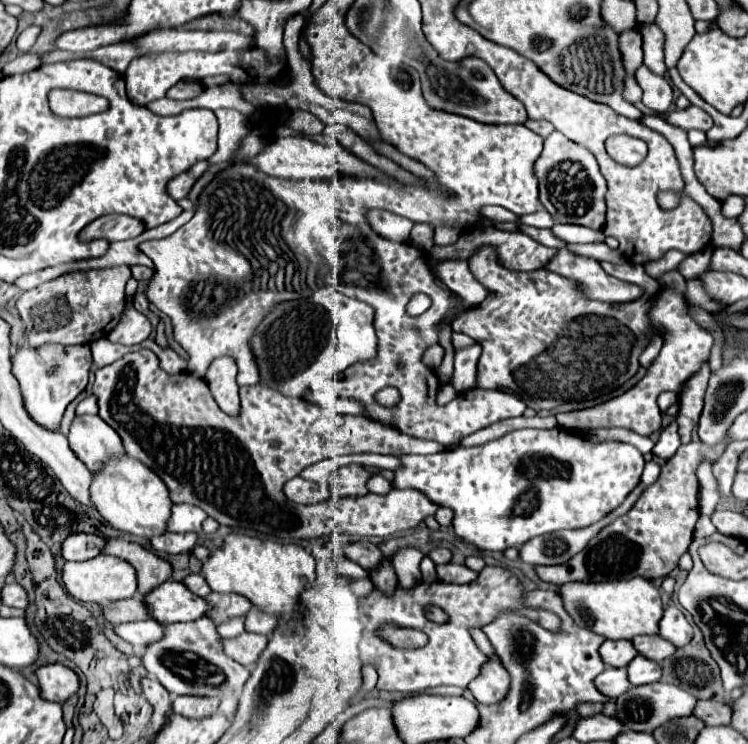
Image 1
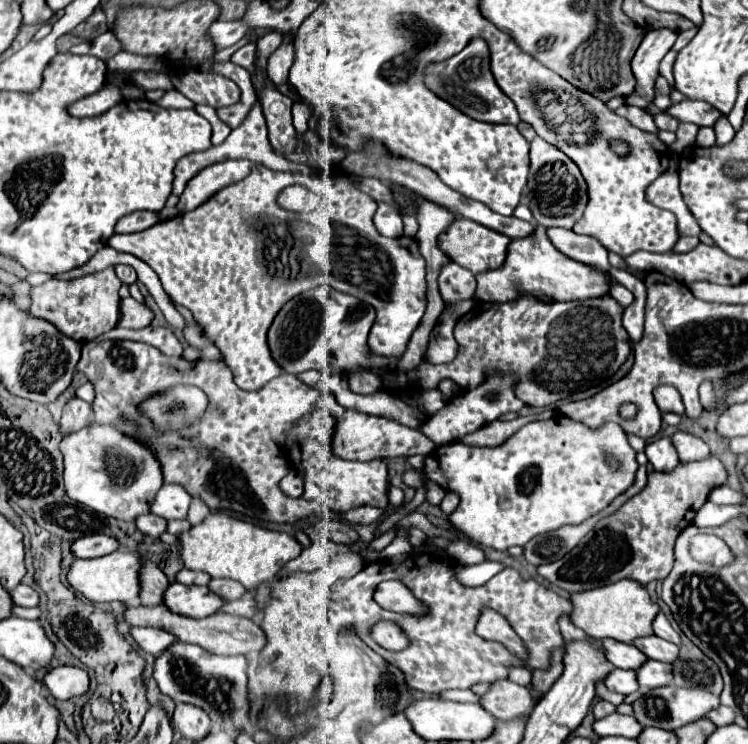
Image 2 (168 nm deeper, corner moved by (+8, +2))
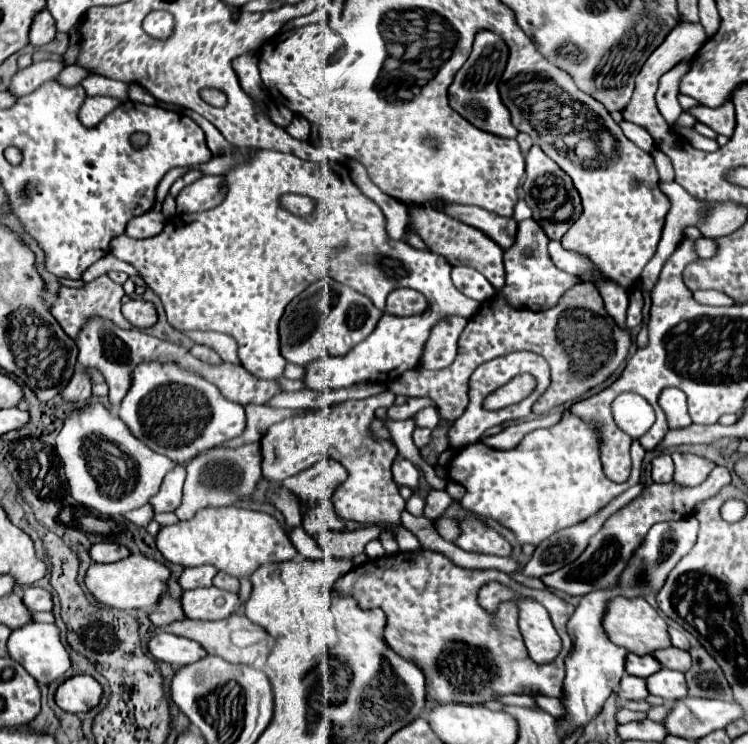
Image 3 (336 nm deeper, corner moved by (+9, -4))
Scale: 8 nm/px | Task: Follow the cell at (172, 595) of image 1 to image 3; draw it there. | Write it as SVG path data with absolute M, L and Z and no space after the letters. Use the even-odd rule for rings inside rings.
M218 587L208 589L192 589L182 595L182 609L188 619L202 621L220 621L236 613L242 605L238 593L220 591Z

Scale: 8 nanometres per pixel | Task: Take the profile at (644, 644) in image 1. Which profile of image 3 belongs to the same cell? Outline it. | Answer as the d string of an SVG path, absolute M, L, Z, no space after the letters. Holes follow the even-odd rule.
M668 647L664 651L656 651L654 657L668 669L676 669L676 671L682 671L686 673L690 667L692 667L692 657L688 651L682 651L682 649L676 649L676 647Z

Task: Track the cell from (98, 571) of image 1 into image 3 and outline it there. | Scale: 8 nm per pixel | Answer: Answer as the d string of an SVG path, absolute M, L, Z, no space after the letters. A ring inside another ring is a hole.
M130 555L116 563L94 563L86 575L86 587L104 605L118 609L148 609L156 607L160 597L168 591L170 569L164 563L148 559L144 555Z

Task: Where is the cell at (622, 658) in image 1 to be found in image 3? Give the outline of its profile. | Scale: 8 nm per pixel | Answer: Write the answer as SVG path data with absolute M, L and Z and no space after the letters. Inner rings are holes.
M628 653L626 657L626 671L634 677L642 677L642 675L654 675L656 671L660 671L662 665L652 657L652 655L646 655L646 657L638 657L634 653Z

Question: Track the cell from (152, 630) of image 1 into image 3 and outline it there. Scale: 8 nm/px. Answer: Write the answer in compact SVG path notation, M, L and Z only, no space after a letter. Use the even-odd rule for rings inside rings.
M164 631L154 635L148 641L148 647L156 659L166 661L176 669L196 663L198 659L204 659L208 655L206 649L202 645L198 645L196 641L186 639L186 637L178 637L172 633L164 633Z

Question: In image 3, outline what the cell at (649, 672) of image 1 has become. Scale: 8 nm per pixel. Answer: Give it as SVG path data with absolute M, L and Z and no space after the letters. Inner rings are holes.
M662 669L656 675L650 675L646 679L648 683L648 691L652 695L658 695L666 701L676 701L688 695L688 685L686 685L686 677L680 671L672 671L672 669Z

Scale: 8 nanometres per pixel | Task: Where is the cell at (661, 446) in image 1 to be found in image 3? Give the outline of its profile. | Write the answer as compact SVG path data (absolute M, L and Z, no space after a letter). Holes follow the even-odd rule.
M656 455L652 461L652 481L654 483L670 483L674 475L674 463L670 455Z

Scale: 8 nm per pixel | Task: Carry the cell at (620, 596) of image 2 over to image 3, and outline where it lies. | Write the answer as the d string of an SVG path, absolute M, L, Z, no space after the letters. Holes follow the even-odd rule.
M624 597L612 599L608 603L604 627L616 645L626 647L634 655L650 655L658 649L672 647L666 621L660 617L660 613L652 605L646 603L646 599L640 599L640 597L638 599L624 599Z

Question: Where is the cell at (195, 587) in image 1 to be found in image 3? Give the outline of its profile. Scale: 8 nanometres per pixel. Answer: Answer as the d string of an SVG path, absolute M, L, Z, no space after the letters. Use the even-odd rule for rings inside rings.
M200 565L200 567L188 567L184 569L180 577L182 589L198 589L198 587L210 587L214 575L218 573L216 567L212 565Z

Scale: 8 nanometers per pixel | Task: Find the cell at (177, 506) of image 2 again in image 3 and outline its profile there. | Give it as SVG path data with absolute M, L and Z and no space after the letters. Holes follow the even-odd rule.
M142 361L134 367L130 377L132 383L120 403L118 417L126 423L130 433L136 435L136 439L176 463L176 467L164 477L160 491L150 499L156 513L174 511L182 499L182 483L186 475L182 463L212 445L216 447L238 437L246 427L244 407L228 401L214 383L194 371L182 369L178 363Z

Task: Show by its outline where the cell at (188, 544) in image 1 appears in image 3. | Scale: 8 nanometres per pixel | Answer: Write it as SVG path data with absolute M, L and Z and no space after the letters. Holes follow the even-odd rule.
M146 503L146 505L138 507L138 509L132 509L132 511L128 511L128 513L126 513L126 519L130 519L132 523L136 523L138 527L146 527L146 525L150 523L152 515L154 515L154 511L152 511L152 505L150 505L150 503Z

